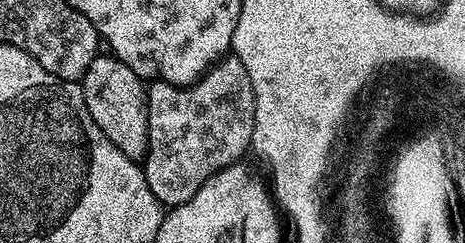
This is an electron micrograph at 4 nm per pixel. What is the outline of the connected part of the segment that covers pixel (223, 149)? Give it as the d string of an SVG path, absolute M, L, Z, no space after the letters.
M228 56L222 62L215 63L198 82L193 82L189 86L174 86L168 82L158 80L152 81L146 87L147 91L147 119L149 120L149 140L147 141L147 152L142 159L141 165L143 175L149 184L149 188L153 192L153 196L157 196L157 200L167 208L180 206L185 204L185 200L189 200L197 192L197 188L201 188L201 184L205 184L205 180L209 180L209 176L213 176L217 172L221 172L227 166L236 165L240 161L239 158L243 153L251 150L251 137L253 136L253 128L255 127L255 97L253 96L253 84L249 80L249 72L245 72L245 64L241 64L241 60L234 56Z

